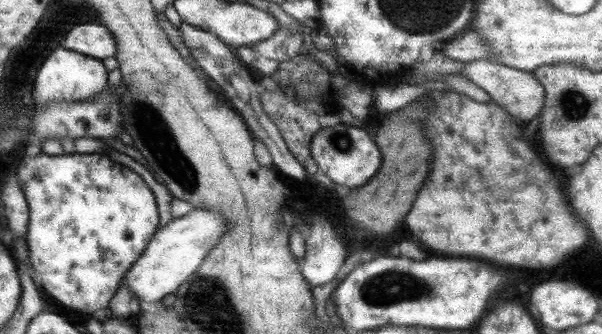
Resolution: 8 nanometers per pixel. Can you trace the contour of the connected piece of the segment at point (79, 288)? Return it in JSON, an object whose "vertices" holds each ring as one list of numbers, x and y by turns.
{"vertices":[[40,153,38,156,24,155,24,164,18,166,16,170,16,176,23,189,23,193,26,202,29,206,29,223,28,232,26,235,26,241,28,250,30,251,30,261,35,270,35,273,42,280,41,290,50,294,52,298,56,299,56,302,68,306,68,308,74,308,78,312,92,312,92,315,98,316,98,314,108,307,108,303,114,297,117,290,123,284,124,277,131,270,135,262,143,256,147,250,147,246,151,238,158,232,158,208,156,208,156,200,154,200,154,194,152,190,146,186,146,182,138,176,138,174,116,161,112,161,107,154,92,153,92,154,63,154,63,155,49,155]]}

